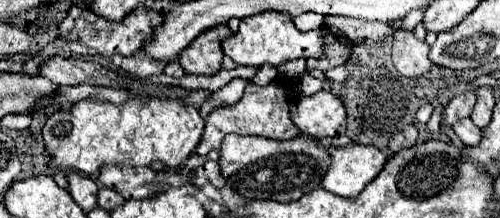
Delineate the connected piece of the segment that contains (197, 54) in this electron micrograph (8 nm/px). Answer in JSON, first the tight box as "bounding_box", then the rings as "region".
{"bounding_box":[179,27,223,75],"region":[[[219,27],[201,33],[179,57],[179,63],[185,69],[185,73],[195,75],[215,75],[221,69],[221,61],[223,51],[221,51]]]}

